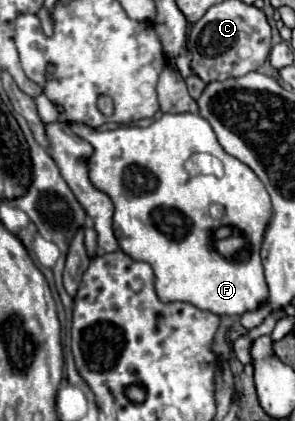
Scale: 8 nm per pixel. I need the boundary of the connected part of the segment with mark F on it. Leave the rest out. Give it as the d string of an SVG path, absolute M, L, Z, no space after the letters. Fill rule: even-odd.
M194 113L161 115L160 118L121 124L114 131L88 129L84 139L94 147L94 155L88 161L90 181L100 191L108 193L114 203L114 235L120 249L132 259L152 265L156 275L156 293L164 303L186 301L202 311L228 317L256 311L268 303L268 285L264 281L260 245L272 213L270 197L254 171L220 147L210 123L204 117ZM194 151L218 157L224 165L224 179L206 175L206 187L188 185L190 175L184 169L184 161ZM132 165L158 171L158 189L154 193L136 195L126 185L124 173ZM154 207L176 207L182 211L194 223L190 233L182 239L172 239L160 233L150 219ZM222 225L240 231L244 247L250 249L248 259L226 259L214 249L212 235Z

